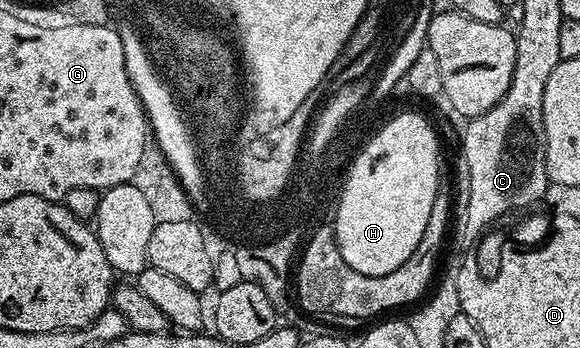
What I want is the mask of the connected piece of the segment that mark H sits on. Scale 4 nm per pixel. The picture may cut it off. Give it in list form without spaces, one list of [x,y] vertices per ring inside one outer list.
[[[403,114],[403,118],[390,122],[377,136],[370,138],[368,152],[354,162],[352,177],[346,178],[345,203],[338,210],[338,248],[344,248],[344,258],[358,274],[381,276],[398,270],[414,246],[422,242],[426,222],[430,222],[430,210],[434,210],[434,198],[442,169],[440,169],[440,144],[436,141],[437,129],[433,125],[424,128],[424,121],[416,120],[414,114]]]

